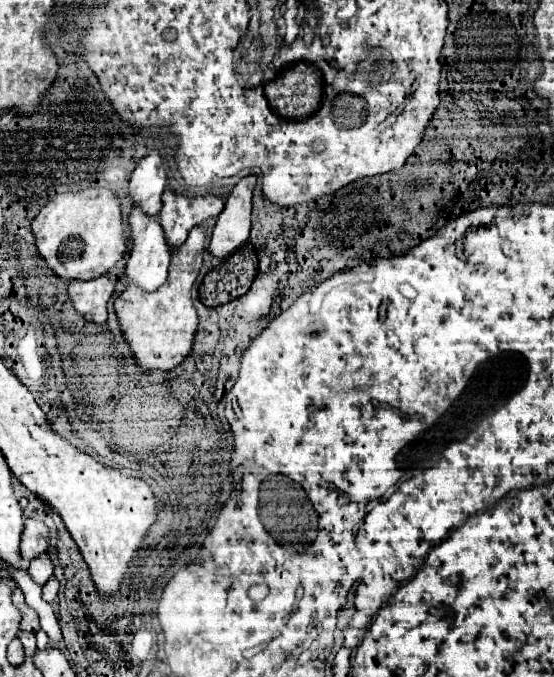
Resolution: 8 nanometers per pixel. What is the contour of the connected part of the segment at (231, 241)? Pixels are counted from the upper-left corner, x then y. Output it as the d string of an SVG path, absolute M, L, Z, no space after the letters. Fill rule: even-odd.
M255 176L243 178L225 202L223 212L211 234L209 252L217 258L227 258L249 238L251 228L251 194L255 188Z

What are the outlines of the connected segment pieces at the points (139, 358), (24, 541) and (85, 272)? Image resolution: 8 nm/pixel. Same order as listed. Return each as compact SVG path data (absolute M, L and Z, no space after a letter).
M195 226L189 232L189 238L183 242L177 252L171 256L169 278L157 292L143 292L141 288L127 286L127 290L115 300L115 314L119 320L119 330L129 344L131 358L141 368L147 370L163 370L169 372L177 364L185 360L191 352L195 330L199 324L197 312L191 300L191 286L199 274L201 258L205 250L205 232L201 226Z
M25 520L23 532L21 532L21 544L19 552L25 562L31 562L35 556L43 554L47 550L47 526L41 520Z
M87 188L77 194L57 194L31 222L35 236L35 246L39 256L55 272L55 276L65 280L93 280L107 274L117 260L125 254L125 226L121 224L121 204L119 198L107 188Z

